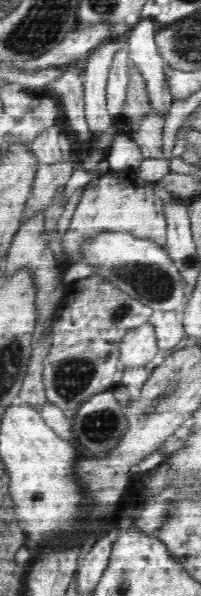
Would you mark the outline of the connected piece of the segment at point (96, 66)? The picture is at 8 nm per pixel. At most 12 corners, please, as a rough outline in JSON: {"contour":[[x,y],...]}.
{"contour":[[127,39],[95,47],[82,71],[85,118],[98,138],[114,123],[107,79]]}

